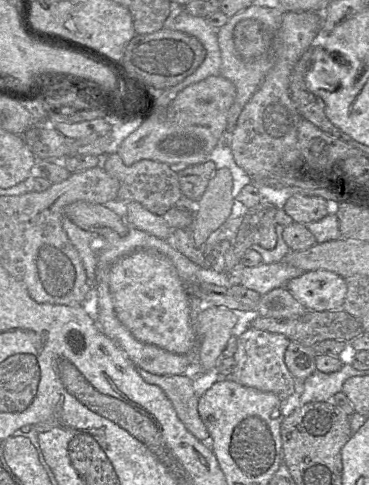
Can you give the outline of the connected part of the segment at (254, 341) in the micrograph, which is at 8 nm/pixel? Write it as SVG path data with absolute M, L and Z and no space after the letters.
M253 327L247 328L246 331L237 337L237 349L233 356L236 366L230 379L246 387L274 393L281 400L292 396L296 391L296 383L298 381L292 376L284 362L285 351L290 342L291 341L282 334L271 333Z

